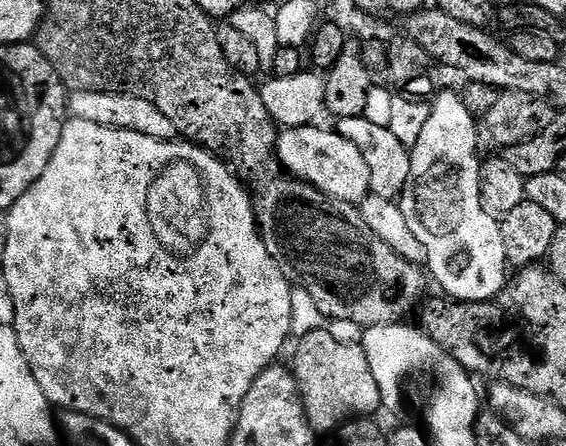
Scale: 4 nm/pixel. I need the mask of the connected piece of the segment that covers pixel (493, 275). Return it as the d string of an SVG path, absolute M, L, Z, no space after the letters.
M446 90L443 92L442 95L439 96L435 102L432 102L430 106L430 115L428 116L428 122L424 124L424 128L420 131L420 140L416 140L416 144L410 150L410 171L408 172L408 184L402 190L402 197L397 199L397 204L400 209L404 212L404 221L408 224L408 228L412 232L412 236L416 236L416 240L420 240L420 244L424 244L424 252L426 253L426 261L425 265L428 267L430 266L429 273L432 275L434 273L434 278L436 281L442 285L441 293L443 295L449 296L451 299L460 301L460 302L488 302L491 298L495 298L496 295L501 292L502 287L506 285L508 281L508 273L506 274L506 270L508 271L508 263L506 261L506 257L504 256L504 240L502 239L502 228L501 225L493 218L492 216L488 216L488 212L484 212L484 208L482 207L482 201L480 200L480 168L482 167L482 162L480 161L480 157L478 158L478 130L480 134L480 126L479 123L476 121L473 114L468 112L468 108L464 108L464 104L462 103L462 95L461 93L455 92L454 94L450 90Z

